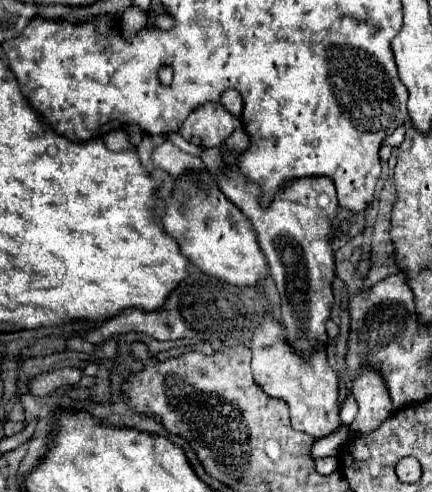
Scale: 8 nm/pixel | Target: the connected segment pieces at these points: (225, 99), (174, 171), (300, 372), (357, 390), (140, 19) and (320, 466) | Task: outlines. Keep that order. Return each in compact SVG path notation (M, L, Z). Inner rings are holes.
M235 88L225 90L225 92L221 94L221 104L223 104L229 112L233 112L235 116L241 116L241 110L243 110L243 98L241 98L241 94L239 94Z
M165 140L159 148L153 150L153 164L157 168L163 168L167 170L171 176L179 178L181 174L185 172L195 172L195 170L201 170L201 172L207 172L205 164L201 162L199 156L191 156L183 150L179 150L175 144L171 144L169 140Z
M271 310L261 320L261 326L253 334L251 350L253 350L253 362L251 370L257 380L257 384L275 398L281 398L291 408L291 424L293 429L301 430L309 434L311 438L323 438L339 430L341 418L339 418L339 386L337 386L337 374L327 362L327 350L321 346L315 350L311 362L303 362L297 352L283 340L283 326L277 322L271 314Z
M365 364L365 368L355 376L351 392L359 404L359 412L353 424L349 424L351 438L377 430L387 420L387 416L393 416L393 412L397 412L389 400L385 380L381 380L381 372L377 372L377 368L369 368L369 364Z
M131 6L121 16L121 32L127 38L133 38L141 28L147 26L147 14L141 12L137 6Z
M327 456L327 458L317 458L315 460L315 468L317 468L317 472L319 474L331 474L331 472L335 472L335 468L337 468L337 464L339 464L339 460L337 458L333 458L333 456Z

